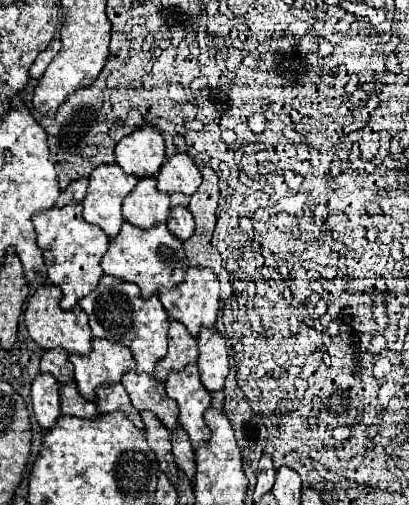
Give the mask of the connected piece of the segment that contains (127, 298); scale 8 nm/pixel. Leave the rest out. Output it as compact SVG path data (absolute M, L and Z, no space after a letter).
M104 274L98 280L98 286L78 302L78 306L88 314L90 328L94 338L106 338L112 342L122 342L132 350L136 360L136 372L152 374L154 366L166 352L166 334L168 334L168 314L158 300L158 294L148 300L142 298L140 288L132 282L120 280L116 276Z

